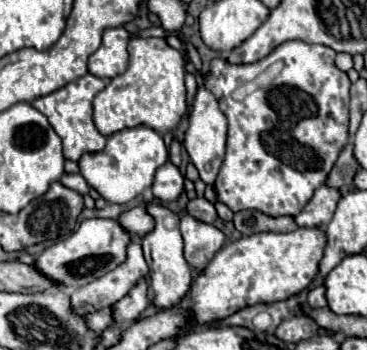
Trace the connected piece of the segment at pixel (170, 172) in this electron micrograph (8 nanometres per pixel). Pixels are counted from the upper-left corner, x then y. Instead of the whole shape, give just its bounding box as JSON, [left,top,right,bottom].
[153,161,183,201]

